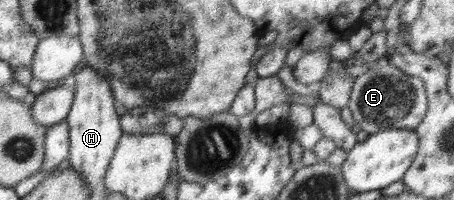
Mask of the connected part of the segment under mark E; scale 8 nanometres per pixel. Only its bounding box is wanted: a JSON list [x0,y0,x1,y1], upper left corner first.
[348,63,428,134]

